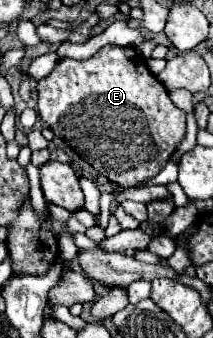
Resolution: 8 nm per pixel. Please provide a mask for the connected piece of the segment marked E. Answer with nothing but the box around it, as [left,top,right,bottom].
[37,45,185,187]

